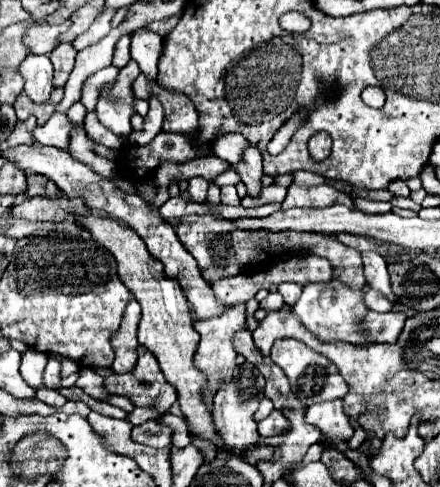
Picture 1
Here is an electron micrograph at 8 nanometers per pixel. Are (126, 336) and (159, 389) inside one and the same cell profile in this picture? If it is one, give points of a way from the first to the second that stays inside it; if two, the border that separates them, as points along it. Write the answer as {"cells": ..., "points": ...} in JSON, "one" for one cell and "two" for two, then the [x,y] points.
{"cells":"two","points":[[113,372],[117,374],[126,374],[134,370],[134,367],[138,362],[137,348],[139,347],[139,345]]}

